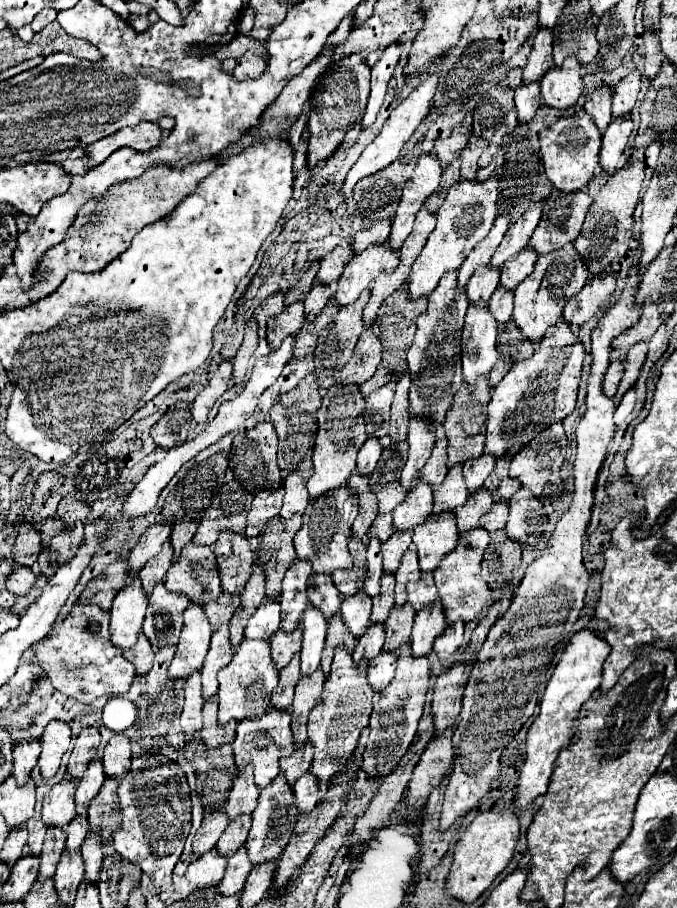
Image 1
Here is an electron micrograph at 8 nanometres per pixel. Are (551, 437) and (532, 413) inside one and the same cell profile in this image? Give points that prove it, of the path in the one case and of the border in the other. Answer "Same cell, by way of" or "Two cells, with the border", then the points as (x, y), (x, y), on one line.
Two cells, with the border (512, 456), (520, 452), (528, 442), (532, 441), (532, 438), (535, 438), (548, 426), (556, 422), (562, 423)

